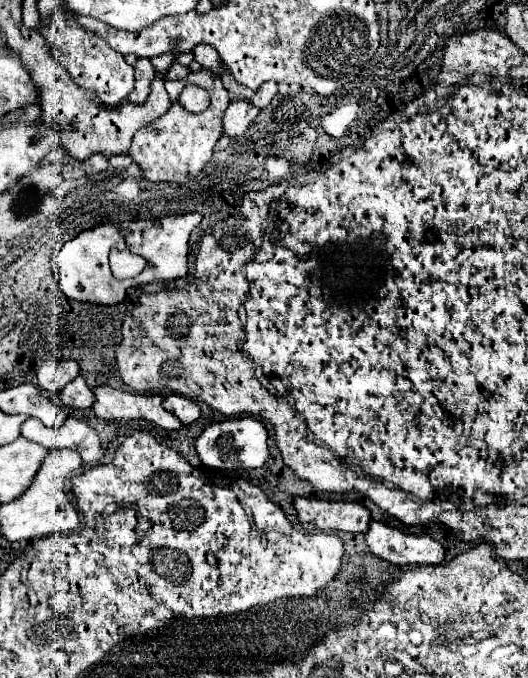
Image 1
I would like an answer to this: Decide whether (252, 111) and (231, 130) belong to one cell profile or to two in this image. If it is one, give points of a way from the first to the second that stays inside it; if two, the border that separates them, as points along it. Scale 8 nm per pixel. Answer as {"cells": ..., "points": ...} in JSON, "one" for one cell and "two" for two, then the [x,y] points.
{"cells":"one","points":[[247,119]]}

